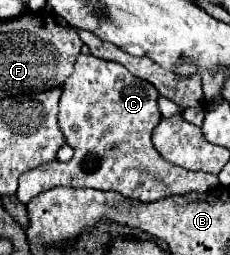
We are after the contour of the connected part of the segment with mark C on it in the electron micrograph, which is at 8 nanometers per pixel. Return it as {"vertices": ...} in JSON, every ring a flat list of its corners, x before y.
{"vertices":[[82,53,76,59,74,73,62,85,58,113,58,127,62,127,66,143,74,149,74,157,68,163,50,161,22,173,16,191,18,199,22,203,30,203,32,197,58,185,116,191,142,203,154,203,172,195,206,193,214,189,214,175,176,167,162,159,162,155,154,149,150,135,160,117,158,91,152,83,134,77,120,63]]}

